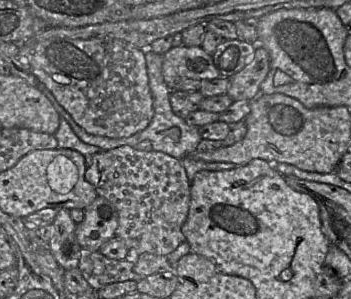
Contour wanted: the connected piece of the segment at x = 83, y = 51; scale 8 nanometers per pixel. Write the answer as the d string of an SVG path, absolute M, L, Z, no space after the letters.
M113 37L50 38L19 43L34 75L87 133L125 138L144 130L154 116L145 50Z

